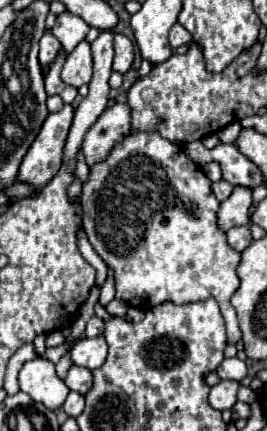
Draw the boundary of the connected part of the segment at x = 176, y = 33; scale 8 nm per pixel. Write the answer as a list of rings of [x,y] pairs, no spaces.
[[[175,24],[171,30],[169,30],[169,44],[171,48],[177,48],[181,44],[189,44],[193,38],[191,34],[181,26],[181,24]]]

